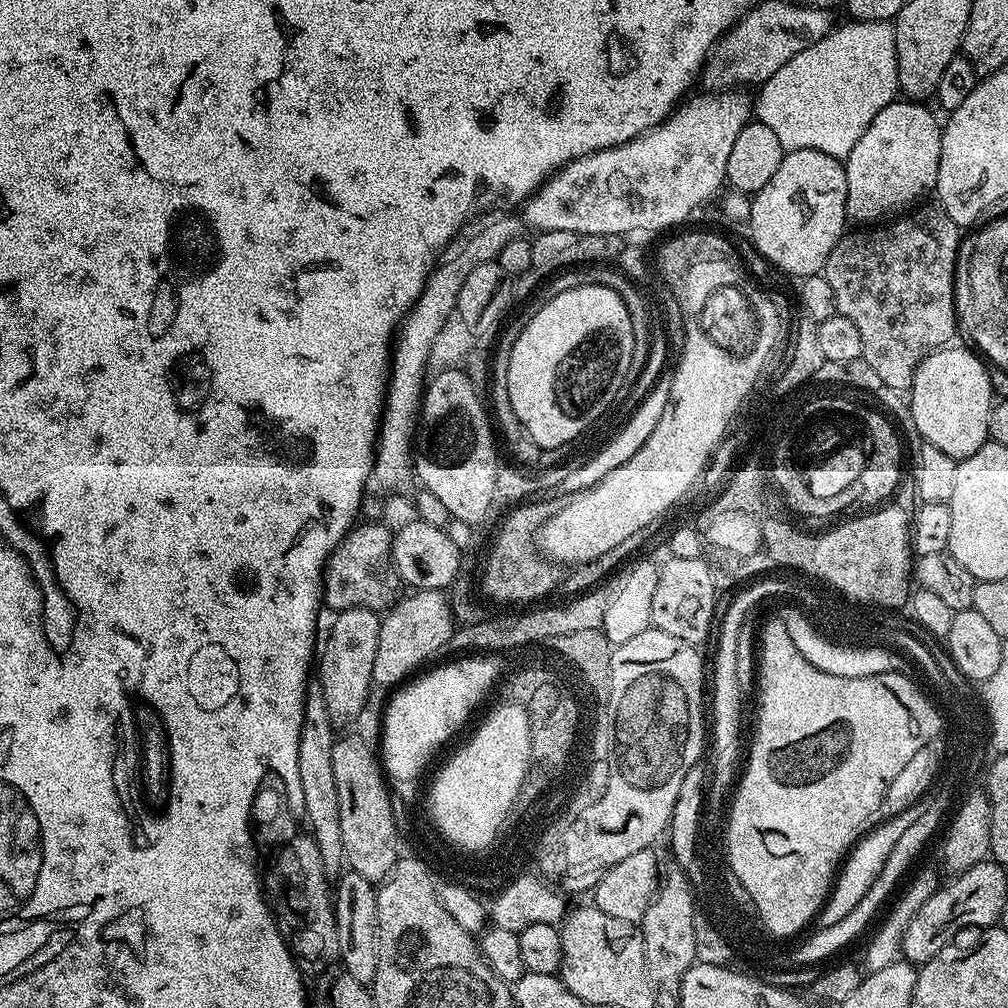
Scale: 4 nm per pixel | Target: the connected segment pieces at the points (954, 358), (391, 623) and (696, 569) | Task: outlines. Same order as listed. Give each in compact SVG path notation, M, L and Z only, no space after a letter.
M956 347L939 348L917 366L910 397L915 435L938 446L942 454L950 454L952 460L959 462L970 458L982 445L989 443L988 419L994 395L992 380L984 369L985 361L975 351L967 352Z
M421 588L407 593L409 596L397 599L391 608L383 613L378 630L378 650L374 653L373 685L391 689L405 683L416 672L413 664L420 657L432 652L445 637L454 636L454 608L448 605L445 593L438 588Z
M668 558L665 564L660 568L660 577L658 578L658 590L654 590L654 606L652 607L652 627L658 630L666 630L666 634L674 634L674 638L682 638L682 642L687 644L703 645L702 642L708 635L713 635L714 620L712 624L712 615L716 612L716 595L718 589L711 578L711 570L707 563L703 564L703 559L681 560Z

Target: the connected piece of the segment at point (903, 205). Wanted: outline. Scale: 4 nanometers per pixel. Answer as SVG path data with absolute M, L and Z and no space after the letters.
M897 98L882 110L878 110L874 122L870 122L870 126L866 126L866 134L862 134L862 138L858 138L858 146L854 146L854 150L850 150L844 164L846 210L849 221L857 220L857 225L872 226L877 222L899 217L915 205L912 204L915 200L922 199L927 192L931 193L935 189L940 155L942 154L942 142L940 141L942 124L941 121L936 121L935 114L927 108L928 106L924 102Z

